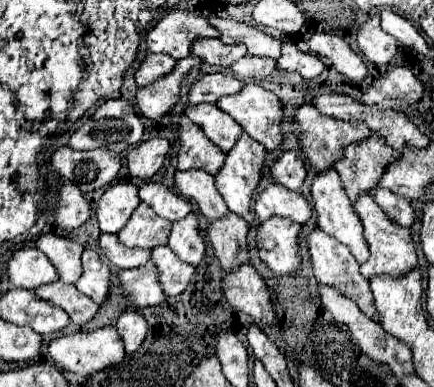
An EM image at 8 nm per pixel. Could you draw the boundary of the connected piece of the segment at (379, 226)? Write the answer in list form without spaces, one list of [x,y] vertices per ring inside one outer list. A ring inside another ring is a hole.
[[[361,193],[357,197],[357,201],[353,203],[353,209],[363,223],[363,229],[365,229],[363,235],[369,245],[369,259],[361,265],[361,275],[365,279],[369,279],[373,275],[381,275],[381,273],[401,275],[405,271],[415,269],[417,255],[415,255],[415,245],[411,239],[411,231],[407,227],[399,227],[397,223],[385,219],[385,213],[381,213],[381,209],[375,205],[375,201],[371,201],[371,197],[365,193]]]

